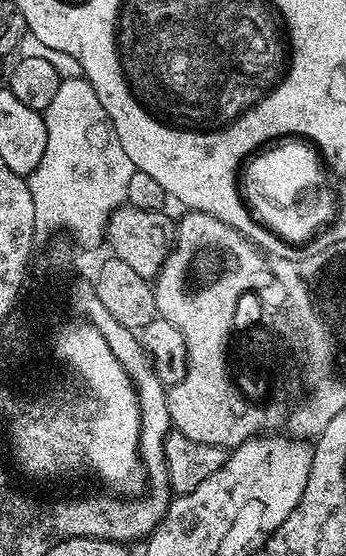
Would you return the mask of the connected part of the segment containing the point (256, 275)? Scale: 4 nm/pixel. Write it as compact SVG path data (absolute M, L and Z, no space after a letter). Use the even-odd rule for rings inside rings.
M190 210L185 215L182 221L177 221L174 247L170 249L164 266L152 284L159 317L176 326L186 343L186 373L183 380L166 393L173 431L184 434L184 438L192 438L192 442L204 442L208 446L233 450L254 436L273 433L275 428L270 423L270 416L278 411L281 422L285 424L285 431L291 434L296 427L298 415L308 406L306 400L302 400L302 396L294 396L290 404L282 404L278 410L274 404L246 404L246 396L238 397L238 388L234 388L234 384L242 384L242 376L246 376L246 372L254 376L254 368L234 368L234 356L230 356L230 348L224 344L236 296L243 295L247 290L256 290L260 292L260 298L270 301L270 304L283 306L287 303L285 288L274 276L271 261L235 228L207 212Z

